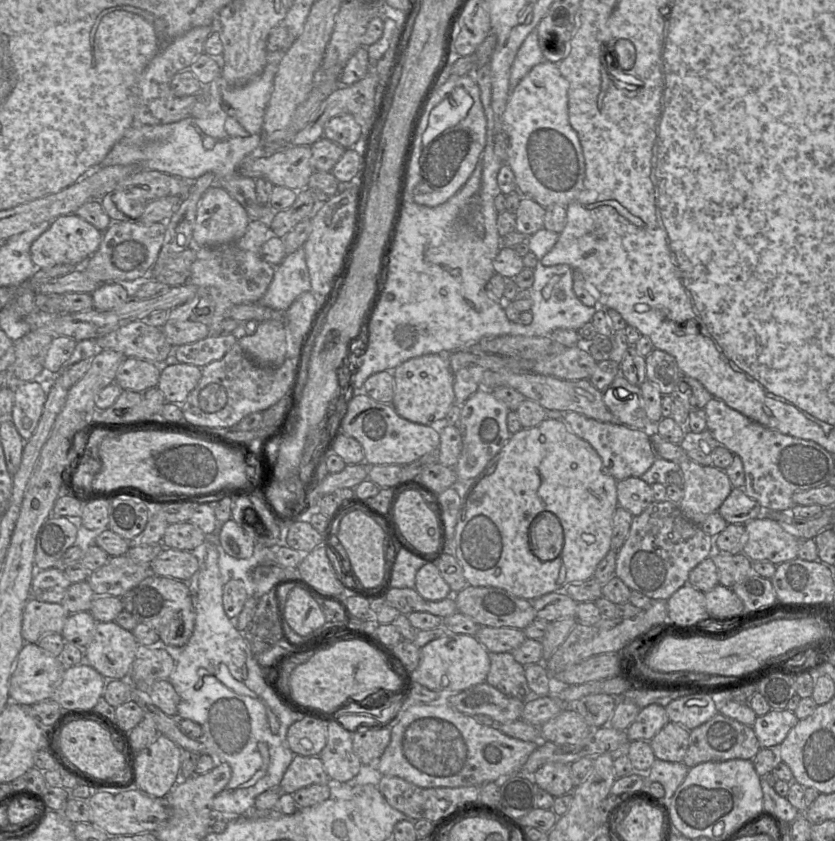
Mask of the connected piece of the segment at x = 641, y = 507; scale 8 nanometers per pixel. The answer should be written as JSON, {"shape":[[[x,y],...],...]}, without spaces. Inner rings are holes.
{"shape":[[[629,477],[617,481],[617,498],[618,505],[633,516],[640,515],[654,502],[651,485],[640,477]]]}

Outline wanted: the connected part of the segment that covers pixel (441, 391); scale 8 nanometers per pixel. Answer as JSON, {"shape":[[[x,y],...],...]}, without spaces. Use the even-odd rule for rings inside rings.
{"shape":[[[428,354],[407,360],[392,371],[394,396],[392,406],[397,414],[413,423],[440,427],[455,404],[454,370],[448,357]]]}

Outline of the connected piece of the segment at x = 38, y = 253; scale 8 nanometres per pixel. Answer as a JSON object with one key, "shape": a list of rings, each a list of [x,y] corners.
{"shape":[[[76,213],[59,216],[31,245],[31,259],[38,269],[48,269],[60,264],[81,264],[96,252],[101,243],[102,233]]]}

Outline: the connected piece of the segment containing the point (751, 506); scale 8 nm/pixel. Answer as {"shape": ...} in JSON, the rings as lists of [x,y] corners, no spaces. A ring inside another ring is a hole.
{"shape":[[[733,488],[718,513],[728,524],[745,524],[764,515],[764,510],[743,488]]]}

